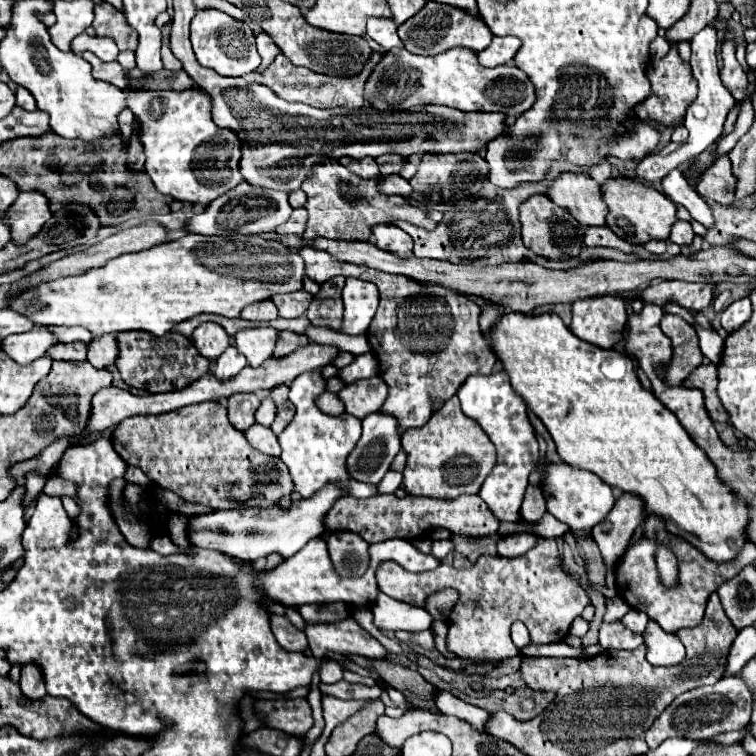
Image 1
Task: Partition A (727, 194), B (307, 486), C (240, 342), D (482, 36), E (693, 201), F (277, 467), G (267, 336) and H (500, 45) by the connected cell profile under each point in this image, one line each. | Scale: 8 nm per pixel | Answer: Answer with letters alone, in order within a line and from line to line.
A
B
C G
D
E
F
H

